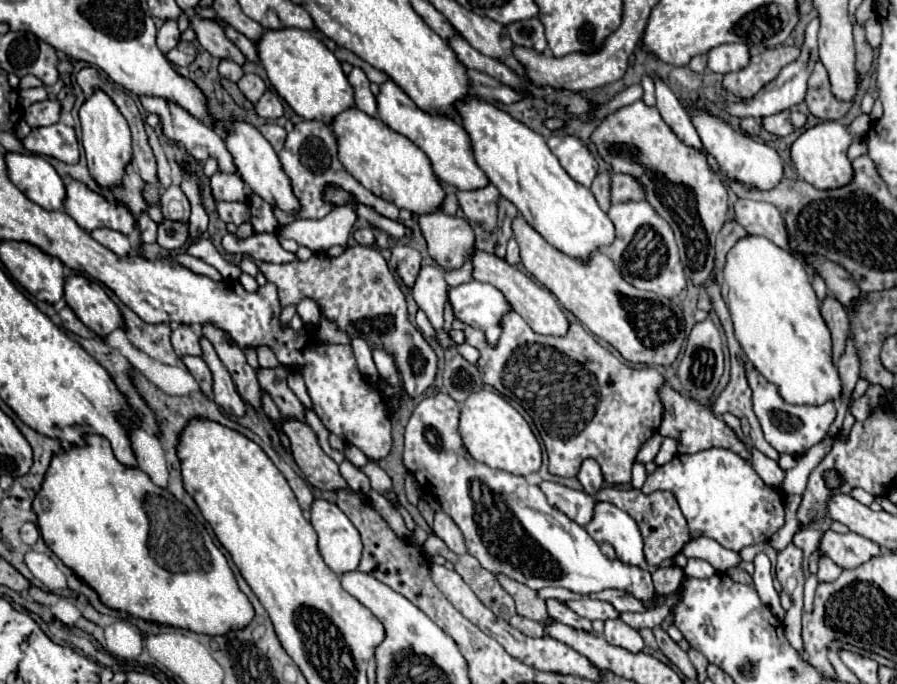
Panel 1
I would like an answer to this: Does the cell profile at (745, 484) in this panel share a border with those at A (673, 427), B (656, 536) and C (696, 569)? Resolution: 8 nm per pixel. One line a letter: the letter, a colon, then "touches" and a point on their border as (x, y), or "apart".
A: touches (717, 447)
B: touches (678, 505)
C: apart

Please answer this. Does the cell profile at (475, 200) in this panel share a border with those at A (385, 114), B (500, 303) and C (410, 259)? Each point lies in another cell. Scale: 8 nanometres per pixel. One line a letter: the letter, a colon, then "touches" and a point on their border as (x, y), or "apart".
A: touches (472, 190)
B: apart
C: apart

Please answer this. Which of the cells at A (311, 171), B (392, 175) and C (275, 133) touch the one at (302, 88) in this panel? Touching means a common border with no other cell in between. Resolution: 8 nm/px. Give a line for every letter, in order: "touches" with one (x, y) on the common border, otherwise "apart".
A: touches (317, 120)
B: touches (340, 113)
C: apart

